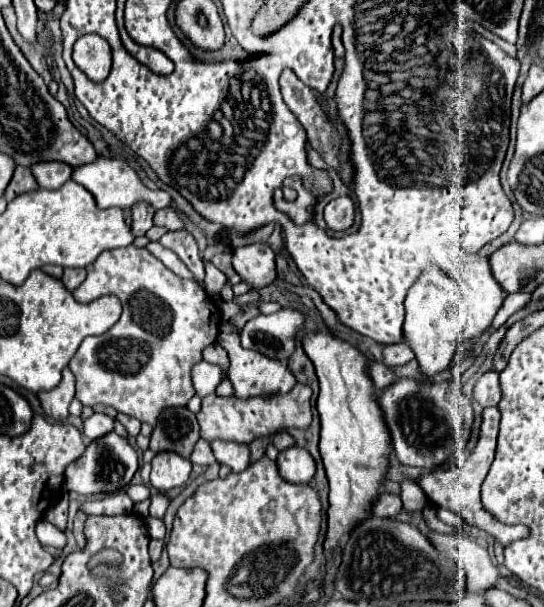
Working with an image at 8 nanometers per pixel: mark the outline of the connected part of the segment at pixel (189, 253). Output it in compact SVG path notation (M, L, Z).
M179 230L179 232L167 232L159 238L159 244L173 250L179 260L191 270L195 280L203 280L205 278L205 266L203 260L199 256L199 248L195 238L187 232L187 230Z

